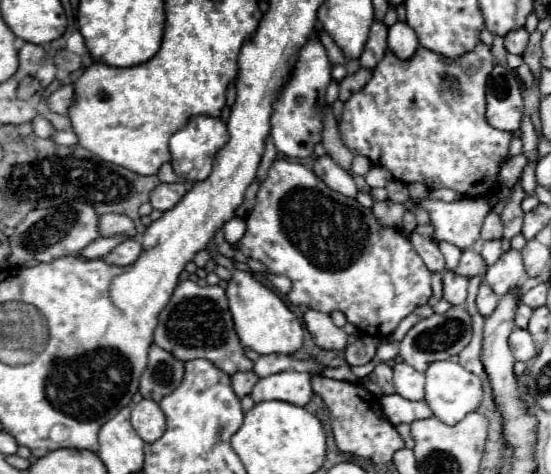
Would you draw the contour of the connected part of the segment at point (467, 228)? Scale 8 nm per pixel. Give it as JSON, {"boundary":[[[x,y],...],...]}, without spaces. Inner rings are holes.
{"boundary":[[[431,195],[419,201],[431,217],[437,241],[453,243],[459,249],[469,249],[479,239],[483,217],[491,211],[491,207],[483,203],[483,197],[463,197],[453,203],[437,201]]]}

